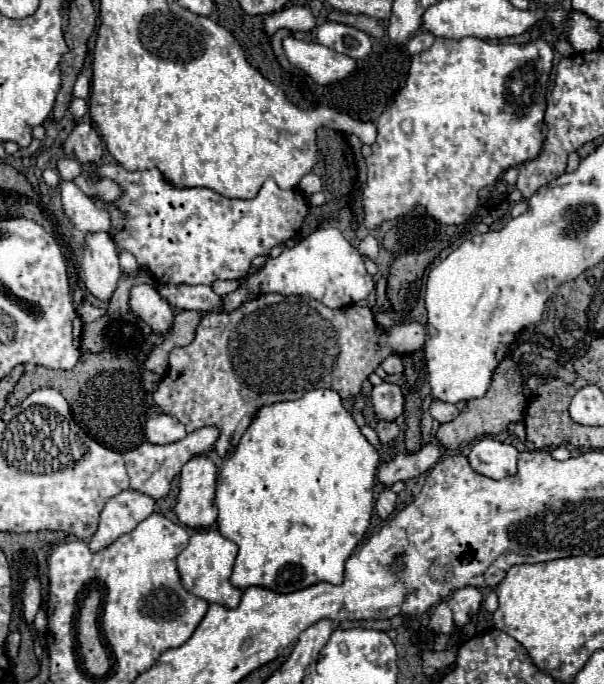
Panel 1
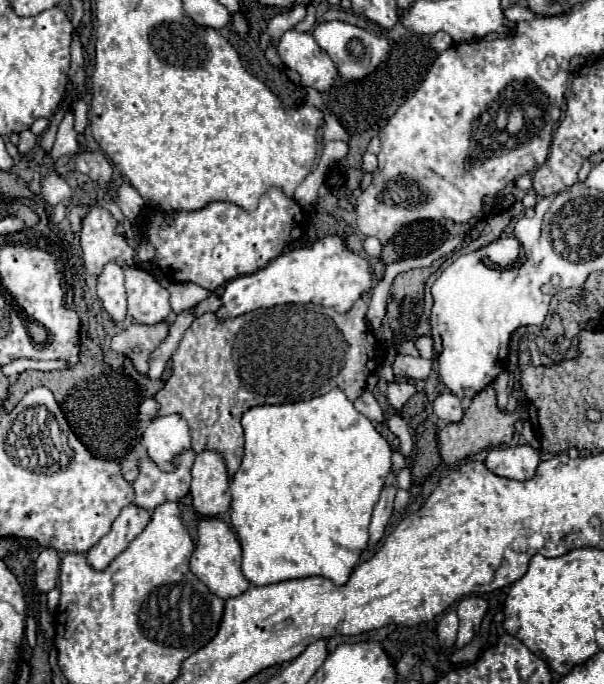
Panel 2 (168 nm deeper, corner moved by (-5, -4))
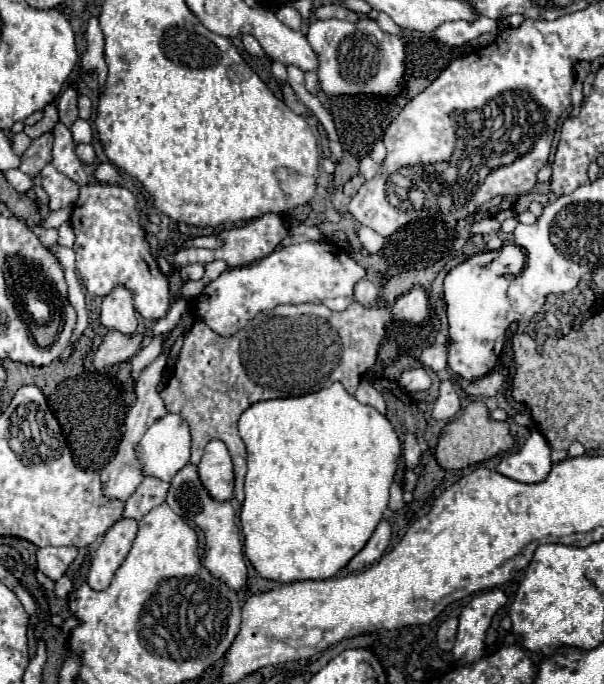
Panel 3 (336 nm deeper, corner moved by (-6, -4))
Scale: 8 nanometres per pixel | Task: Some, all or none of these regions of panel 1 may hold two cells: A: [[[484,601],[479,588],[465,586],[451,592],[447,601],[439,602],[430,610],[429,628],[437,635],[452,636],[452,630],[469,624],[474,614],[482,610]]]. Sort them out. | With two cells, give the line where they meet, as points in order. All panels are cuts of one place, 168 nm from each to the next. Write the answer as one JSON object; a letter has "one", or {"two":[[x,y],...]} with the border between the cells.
{"A":{"two":[[447,600],[452,615],[456,629]]}}

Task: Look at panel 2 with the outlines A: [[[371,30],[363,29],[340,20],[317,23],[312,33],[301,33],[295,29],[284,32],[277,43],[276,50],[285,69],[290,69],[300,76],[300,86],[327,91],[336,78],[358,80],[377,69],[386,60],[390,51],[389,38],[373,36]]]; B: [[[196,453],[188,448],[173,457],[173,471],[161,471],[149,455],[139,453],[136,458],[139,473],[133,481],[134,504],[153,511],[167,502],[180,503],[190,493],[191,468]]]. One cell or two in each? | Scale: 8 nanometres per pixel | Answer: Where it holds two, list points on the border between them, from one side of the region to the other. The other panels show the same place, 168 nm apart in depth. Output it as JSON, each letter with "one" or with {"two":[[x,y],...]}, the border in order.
{"A":{"two":[[312,33],[316,43],[332,61],[340,76]]},"B":"one"}

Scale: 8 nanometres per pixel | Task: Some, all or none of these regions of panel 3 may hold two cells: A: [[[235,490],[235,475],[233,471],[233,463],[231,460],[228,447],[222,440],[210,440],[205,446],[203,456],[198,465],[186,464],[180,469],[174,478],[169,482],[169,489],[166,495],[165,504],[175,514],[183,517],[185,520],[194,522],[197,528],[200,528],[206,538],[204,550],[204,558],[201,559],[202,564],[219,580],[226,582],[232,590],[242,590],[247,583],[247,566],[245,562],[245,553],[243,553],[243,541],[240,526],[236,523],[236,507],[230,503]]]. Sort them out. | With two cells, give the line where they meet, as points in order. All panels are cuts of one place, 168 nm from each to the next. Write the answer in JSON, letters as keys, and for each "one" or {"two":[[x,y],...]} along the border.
{"A":{"two":[[197,465],[196,469],[199,480],[205,489],[215,499],[227,499],[229,501]]}}

